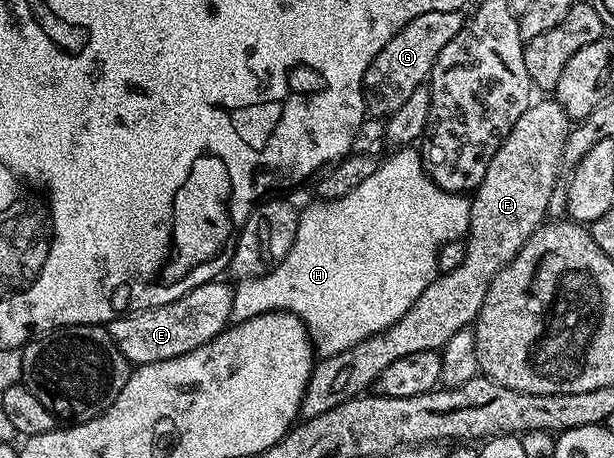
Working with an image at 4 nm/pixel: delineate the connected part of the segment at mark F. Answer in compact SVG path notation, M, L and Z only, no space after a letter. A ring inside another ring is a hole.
M556 99L538 101L527 104L524 115L516 119L512 131L500 143L496 155L492 155L492 163L488 163L488 171L484 171L484 179L480 179L477 189L472 194L470 203L470 231L464 238L466 254L463 261L454 270L439 272L433 283L416 299L416 303L403 315L395 325L384 332L372 335L350 349L340 351L331 357L322 357L315 364L310 375L310 382L302 400L300 410L303 418L324 415L332 407L340 407L353 397L361 397L366 389L377 382L378 376L388 367L388 363L396 363L396 359L404 359L404 355L416 355L416 351L438 351L456 335L456 331L473 326L480 315L480 307L484 307L484 295L488 295L488 287L492 287L492 279L528 243L528 239L536 232L538 226L547 220L546 212L550 209L550 200L554 197L554 188L558 185L558 169L563 168L562 152L566 135L572 128L570 117L564 107Z

